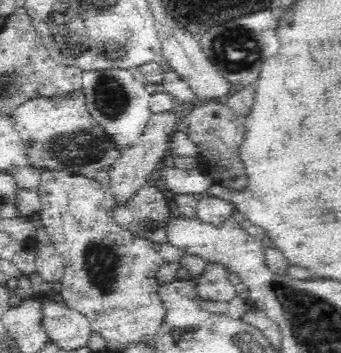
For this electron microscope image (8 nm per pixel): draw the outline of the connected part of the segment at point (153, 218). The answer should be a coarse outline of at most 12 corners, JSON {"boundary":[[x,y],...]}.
{"boundary":[[146,183],[113,216],[126,231],[166,242],[170,216],[160,189]]}

